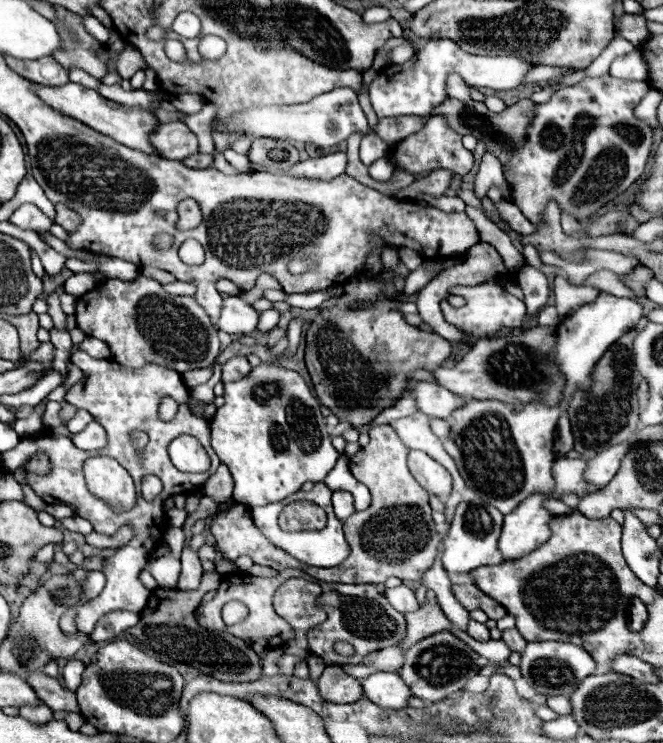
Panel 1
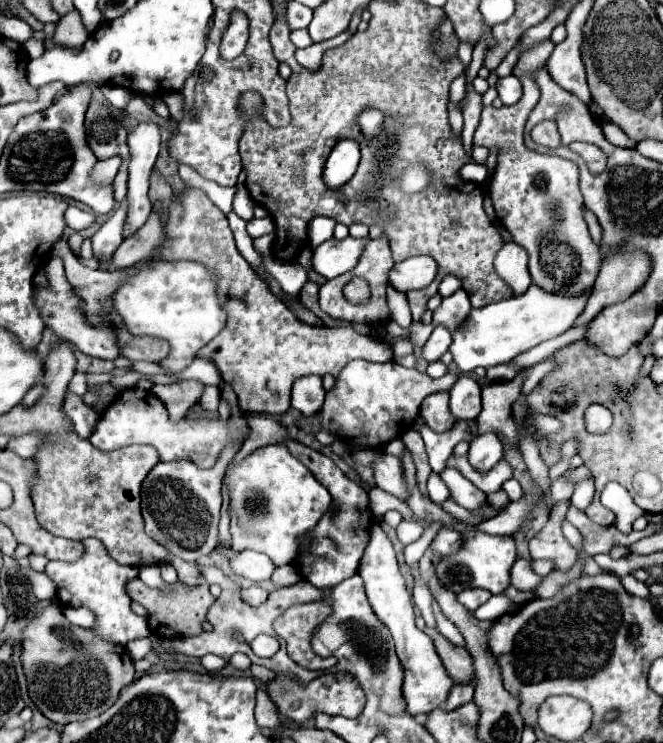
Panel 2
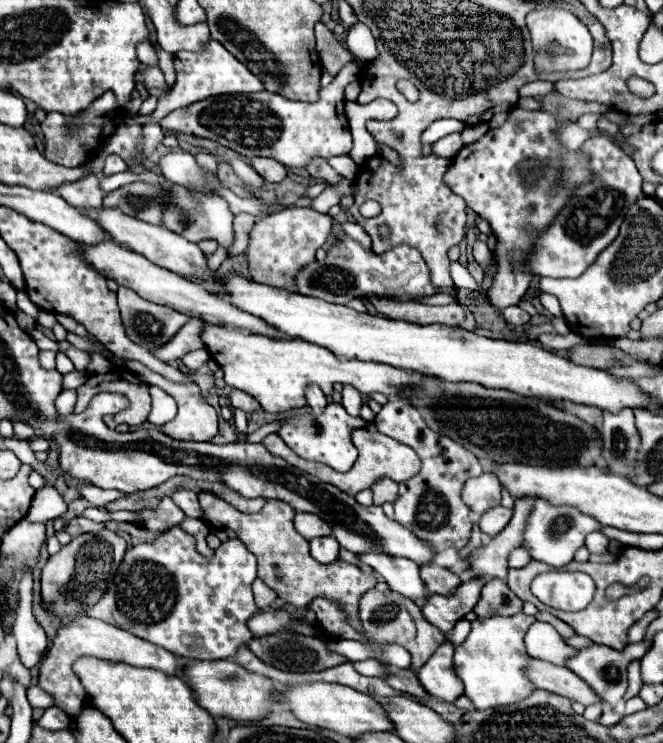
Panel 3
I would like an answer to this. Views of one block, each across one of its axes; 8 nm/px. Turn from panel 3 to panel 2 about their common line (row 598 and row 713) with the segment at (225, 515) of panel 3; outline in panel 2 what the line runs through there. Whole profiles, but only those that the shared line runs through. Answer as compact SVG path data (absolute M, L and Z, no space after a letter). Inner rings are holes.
M342 672L324 673L302 688L298 684L292 684L290 680L284 680L282 676L276 676L276 680L268 684L268 694L290 724L304 724L306 720L310 720L314 716L314 712L356 718L366 704L366 696L364 696L364 690L360 688L358 680L354 676L342 674Z

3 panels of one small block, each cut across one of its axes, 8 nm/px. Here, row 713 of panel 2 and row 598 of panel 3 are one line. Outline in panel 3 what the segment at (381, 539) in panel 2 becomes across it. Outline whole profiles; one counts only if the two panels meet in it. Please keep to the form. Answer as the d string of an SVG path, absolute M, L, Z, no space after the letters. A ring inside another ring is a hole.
M372 552L366 556L360 554L360 560L368 566L372 566L394 592L410 598L412 602L428 600L426 586L420 578L420 568L414 562L410 562L406 558L378 554L378 552Z

